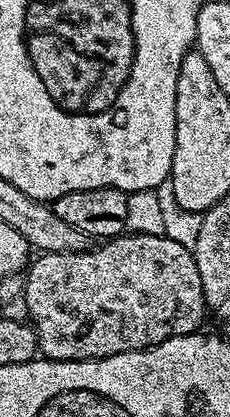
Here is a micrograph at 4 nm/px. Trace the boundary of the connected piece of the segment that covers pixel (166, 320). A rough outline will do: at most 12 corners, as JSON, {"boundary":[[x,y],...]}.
{"boundary":[[134,232],[43,252],[23,301],[47,360],[202,327],[192,248]]}

